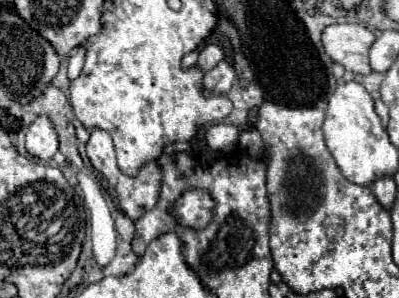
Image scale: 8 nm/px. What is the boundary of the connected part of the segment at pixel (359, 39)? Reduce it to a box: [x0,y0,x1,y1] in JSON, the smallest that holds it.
[323,25,375,75]

